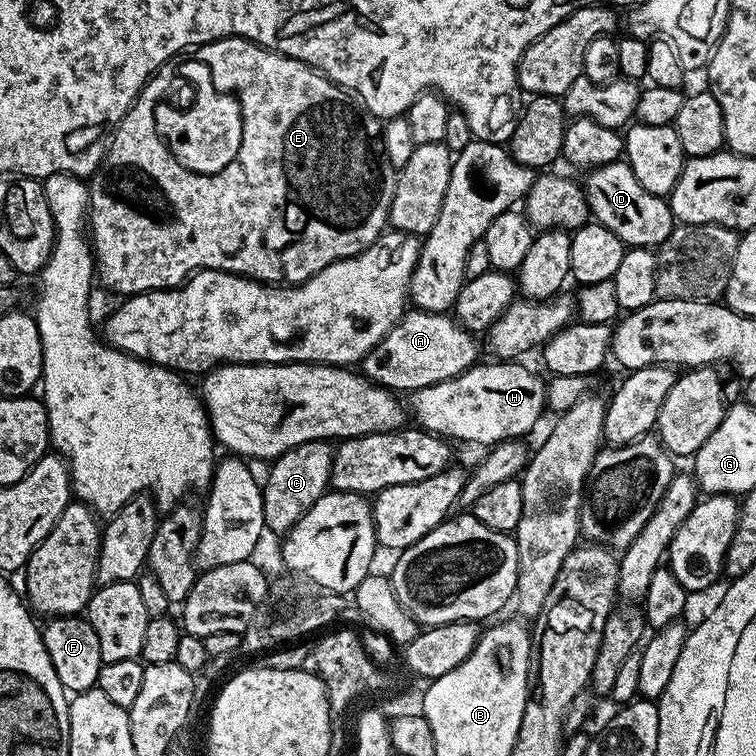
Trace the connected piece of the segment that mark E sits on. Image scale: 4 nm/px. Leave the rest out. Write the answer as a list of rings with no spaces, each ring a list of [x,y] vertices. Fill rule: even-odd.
[[[227,36],[225,40],[210,42],[214,50],[214,68],[208,62],[208,74],[212,76],[212,82],[230,97],[230,90],[234,90],[234,136],[235,140],[226,162],[226,172],[186,172],[176,166],[176,162],[170,158],[170,154],[164,150],[164,146],[158,142],[154,126],[152,126],[152,104],[154,100],[173,99],[178,92],[178,81],[176,79],[176,65],[169,62],[160,67],[155,77],[145,84],[138,98],[132,104],[132,109],[115,125],[111,133],[112,145],[108,153],[103,153],[100,166],[92,173],[88,184],[88,211],[86,213],[86,224],[90,229],[90,247],[94,253],[94,272],[100,280],[112,292],[124,292],[125,297],[134,296],[138,292],[157,292],[163,288],[178,288],[194,272],[200,272],[204,268],[218,270],[219,272],[233,272],[236,276],[246,276],[250,280],[258,280],[262,284],[275,284],[277,286],[301,284],[310,279],[318,270],[330,266],[332,262],[344,260],[347,256],[357,256],[362,250],[369,248],[374,241],[385,231],[389,223],[391,199],[394,198],[396,186],[397,169],[392,168],[387,158],[382,135],[382,122],[366,105],[360,103],[359,99],[347,88],[323,76],[321,72],[295,60],[289,56],[283,56],[280,52],[270,52],[253,40],[244,40],[241,36]],[[280,192],[288,192],[284,196],[284,204],[288,208],[300,208],[304,200],[316,213],[312,220],[316,224],[329,224],[332,228],[324,228],[313,236],[292,236],[289,240],[276,240],[268,248],[268,227],[272,224],[272,208],[280,204]]]

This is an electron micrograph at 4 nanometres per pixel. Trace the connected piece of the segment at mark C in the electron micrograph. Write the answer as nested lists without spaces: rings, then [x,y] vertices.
[[[326,440],[302,442],[302,446],[294,446],[286,450],[281,456],[271,461],[268,477],[263,477],[262,514],[264,526],[269,533],[280,532],[287,534],[289,530],[329,491],[332,478],[332,453],[333,445]]]

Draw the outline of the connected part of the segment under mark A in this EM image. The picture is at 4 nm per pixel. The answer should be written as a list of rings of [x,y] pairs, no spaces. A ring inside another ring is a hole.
[[[405,311],[404,317],[362,361],[362,372],[373,384],[393,393],[411,394],[438,382],[453,380],[477,363],[477,337],[467,332],[451,315],[442,312]]]

